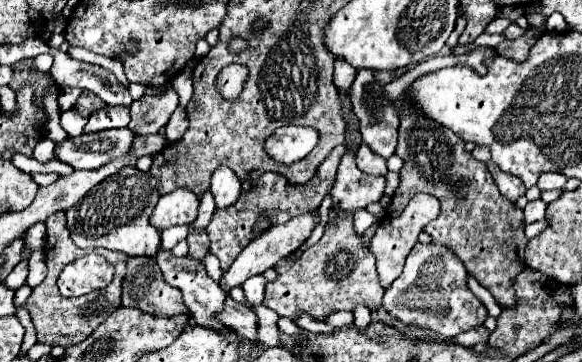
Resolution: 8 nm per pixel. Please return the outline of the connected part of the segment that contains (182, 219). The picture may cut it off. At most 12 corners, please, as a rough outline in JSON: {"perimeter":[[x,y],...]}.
{"perimeter":[[179,189],[159,199],[149,223],[159,231],[191,225],[199,199]]}

